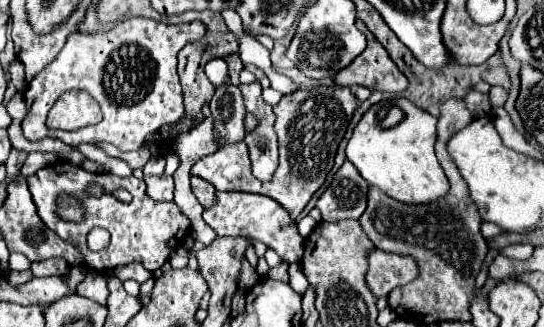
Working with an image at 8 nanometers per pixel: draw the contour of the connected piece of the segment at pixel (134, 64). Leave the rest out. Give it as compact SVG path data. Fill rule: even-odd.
M127 18L103 34L71 34L65 48L29 82L27 92L23 94L27 104L27 118L23 120L25 138L35 142L45 136L55 136L69 146L109 142L123 152L139 150L147 134L163 124L177 122L183 116L177 54L185 44L201 40L203 36L205 24L201 24L201 20L173 26L149 18ZM71 88L87 90L99 102L103 120L77 132L47 128L45 120L51 104Z

